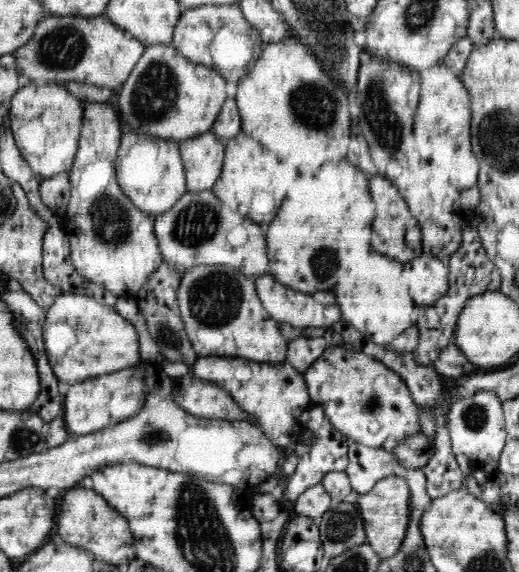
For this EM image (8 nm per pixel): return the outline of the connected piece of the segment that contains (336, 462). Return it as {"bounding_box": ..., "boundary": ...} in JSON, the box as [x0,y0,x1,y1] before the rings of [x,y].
{"bounding_box":[281,406,349,504],"boundary":[[[312,406],[305,416],[305,425],[307,430],[314,433],[312,442],[303,442],[301,439],[296,444],[296,455],[298,455],[298,464],[294,474],[286,478],[283,484],[281,500],[286,504],[292,504],[302,492],[309,486],[321,484],[322,477],[330,471],[344,471],[347,467],[349,458],[347,455],[349,441],[336,427],[330,422],[322,407]]]}

